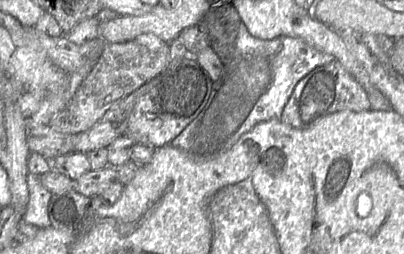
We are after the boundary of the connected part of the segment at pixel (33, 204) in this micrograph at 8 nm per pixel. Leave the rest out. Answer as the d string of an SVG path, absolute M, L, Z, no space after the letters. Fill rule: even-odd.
M28 173L27 187L29 199L23 215L24 221L38 228L49 226L48 207L53 194L42 184L39 174Z

